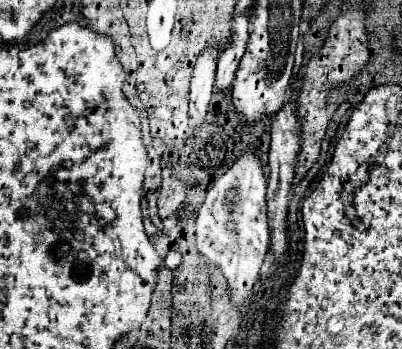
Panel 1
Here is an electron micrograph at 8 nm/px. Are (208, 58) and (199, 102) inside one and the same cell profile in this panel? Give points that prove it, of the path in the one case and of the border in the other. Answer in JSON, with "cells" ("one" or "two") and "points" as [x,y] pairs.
{"cells":"one","points":[[200,80]]}

